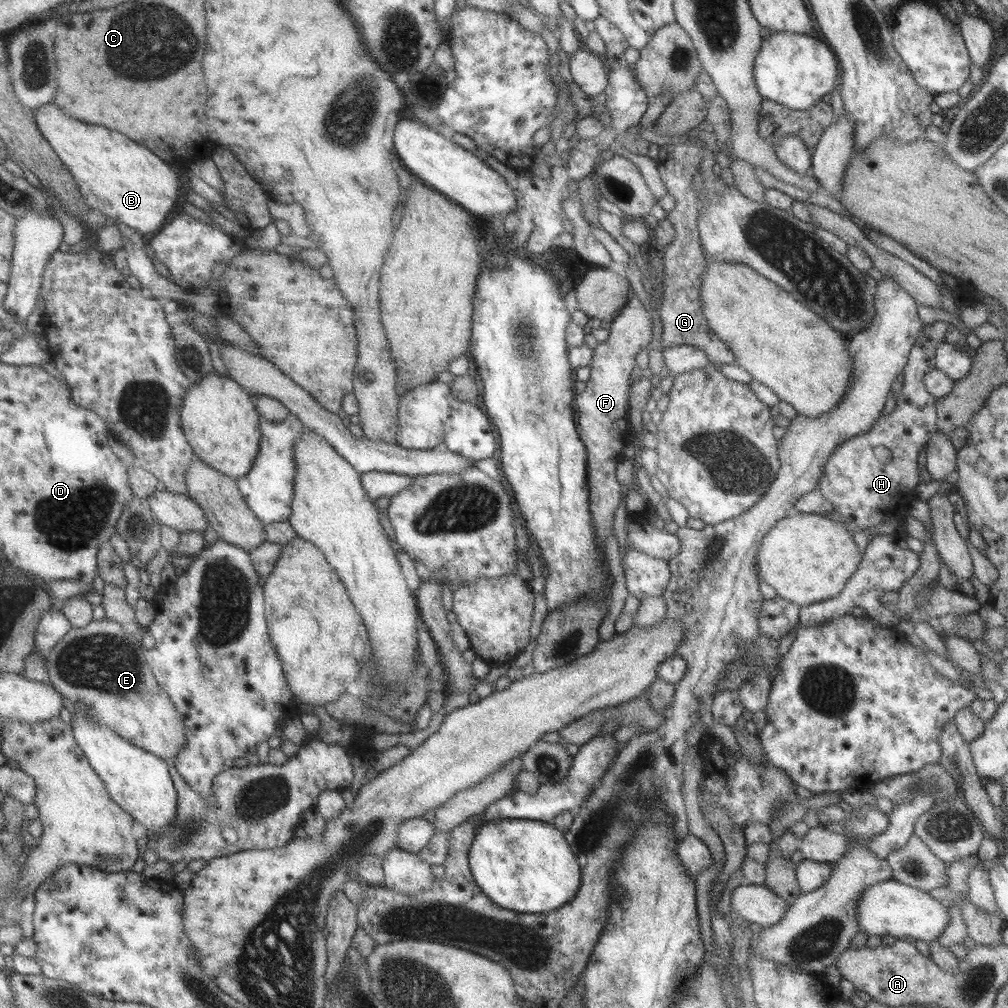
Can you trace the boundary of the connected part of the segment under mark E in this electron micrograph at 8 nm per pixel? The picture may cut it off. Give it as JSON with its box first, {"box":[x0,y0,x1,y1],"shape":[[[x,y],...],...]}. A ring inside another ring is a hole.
{"box":[46,619,186,763],"shape":[[[102,619],[102,620],[93,620],[88,626],[84,628],[72,627],[65,635],[64,638],[61,638],[58,641],[58,644],[52,649],[52,652],[46,657],[47,659],[47,668],[49,683],[66,699],[69,706],[74,705],[77,702],[82,702],[85,704],[88,714],[94,718],[102,721],[106,726],[109,726],[111,729],[114,729],[114,732],[117,732],[121,737],[124,737],[126,740],[129,740],[132,744],[159,756],[162,760],[165,760],[167,763],[171,763],[172,760],[180,754],[180,751],[183,749],[183,746],[186,744],[186,725],[183,721],[183,716],[180,712],[177,711],[177,708],[174,706],[172,699],[164,692],[160,685],[157,683],[157,680],[152,673],[150,668],[150,663],[145,659],[143,653],[144,647],[141,643],[136,641],[135,635],[128,634],[124,627],[121,624],[118,624],[115,620]]]}

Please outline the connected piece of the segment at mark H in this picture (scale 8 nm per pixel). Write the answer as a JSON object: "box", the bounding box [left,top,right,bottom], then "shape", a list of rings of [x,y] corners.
{"box":[819,321,951,536],"shape":[[[936,321],[932,324],[925,324],[922,327],[920,336],[911,348],[908,362],[903,368],[904,388],[897,398],[897,406],[890,415],[882,415],[870,431],[862,433],[839,446],[832,456],[828,457],[824,465],[824,475],[820,479],[819,488],[827,501],[835,506],[842,516],[848,521],[842,523],[842,528],[847,528],[850,536],[855,536],[863,530],[873,531],[874,528],[886,523],[888,519],[894,518],[901,523],[907,515],[907,508],[912,500],[918,498],[916,486],[921,483],[920,468],[918,468],[918,457],[920,450],[927,445],[932,436],[938,432],[937,411],[935,402],[937,399],[931,396],[926,390],[923,376],[935,367],[935,352],[937,346],[942,344],[946,332],[951,329],[951,325],[944,321]]]}

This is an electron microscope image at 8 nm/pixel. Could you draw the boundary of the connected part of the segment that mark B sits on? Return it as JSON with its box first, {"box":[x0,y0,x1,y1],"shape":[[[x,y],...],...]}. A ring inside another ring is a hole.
{"box":[35,104,182,236],"shape":[[[56,104],[38,107],[35,121],[55,154],[64,163],[83,200],[92,210],[100,210],[118,223],[137,230],[138,236],[156,234],[170,220],[182,196],[182,180],[148,148],[132,142],[116,130],[74,120]]]}

